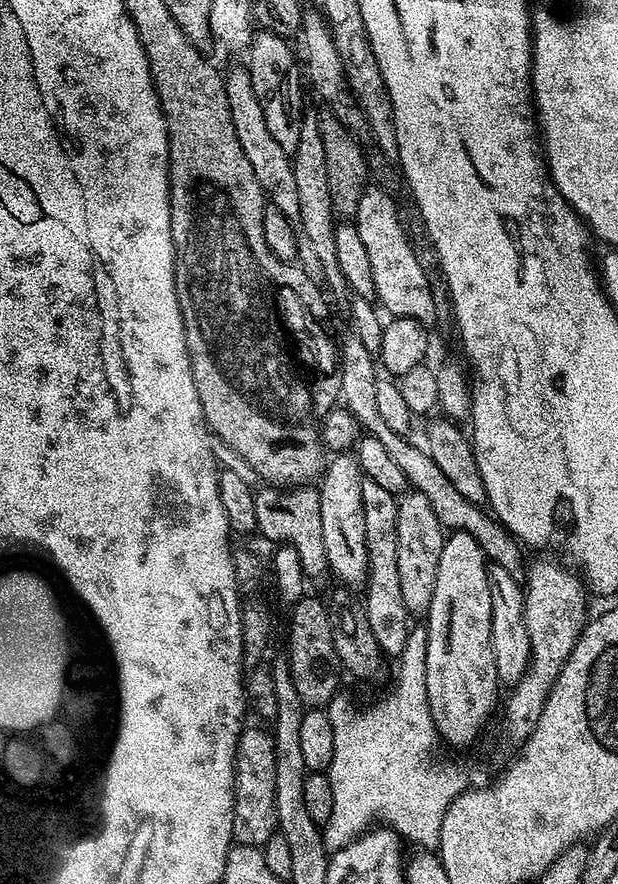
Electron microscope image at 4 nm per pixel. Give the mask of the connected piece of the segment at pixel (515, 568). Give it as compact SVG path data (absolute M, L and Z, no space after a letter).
M348 334L348 337L345 338L344 345L340 348L340 356L338 348L338 367L343 407L351 411L367 435L374 436L382 442L382 446L386 447L391 458L407 476L409 487L426 495L440 524L452 532L462 531L471 534L482 546L485 557L489 561L502 566L515 581L523 583L527 579L527 565L525 560L522 560L520 554L522 548L515 537L495 517L486 512L484 514L482 512L484 510L479 505L464 498L464 495L460 494L460 491L452 485L452 482L442 473L442 470L423 447L418 448L410 442L411 439L400 436L383 421L382 414L379 413L378 394L376 393L376 381L378 379L376 368L378 372L378 364L374 359L373 352L366 350L360 337L355 334Z

